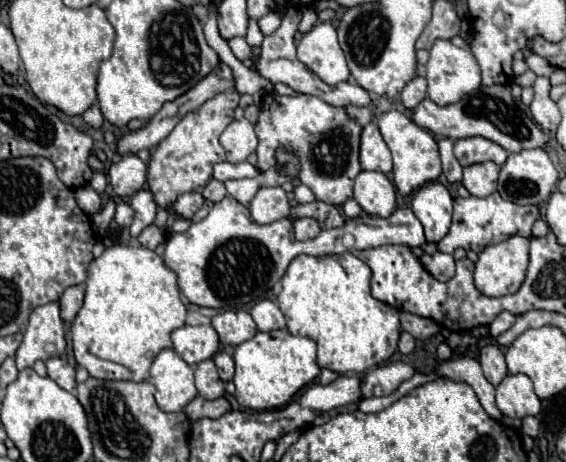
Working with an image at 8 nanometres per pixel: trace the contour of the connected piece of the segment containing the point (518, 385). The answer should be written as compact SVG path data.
M508 374L496 386L496 406L510 418L538 416L540 412L540 400L526 374Z

